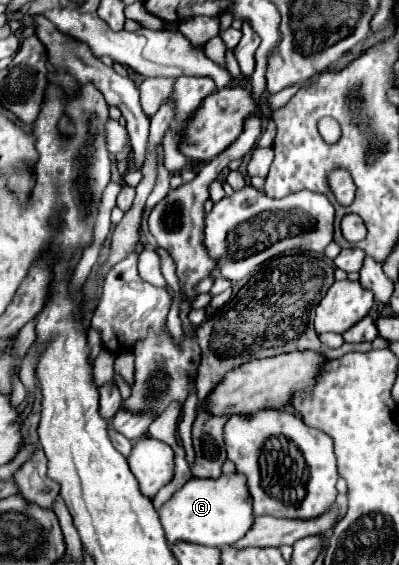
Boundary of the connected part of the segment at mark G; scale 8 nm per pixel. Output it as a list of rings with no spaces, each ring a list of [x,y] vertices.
[[[240,473],[222,475],[216,481],[186,481],[184,487],[158,509],[158,515],[164,525],[168,545],[188,541],[220,549],[224,545],[234,545],[240,537],[244,537],[254,521],[252,501],[248,497],[248,489],[244,489],[244,477],[240,477]]]

